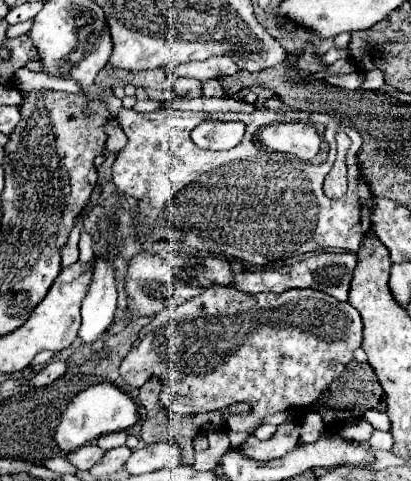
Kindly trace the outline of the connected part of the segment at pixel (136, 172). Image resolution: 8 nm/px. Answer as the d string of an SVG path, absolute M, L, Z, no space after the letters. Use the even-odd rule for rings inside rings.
M123 108L117 118L129 142L117 154L111 176L119 194L137 200L133 224L139 242L175 240L195 250L229 254L247 264L265 266L279 258L285 260L323 248L357 252L371 230L375 202L357 160L363 140L353 128L337 124L329 114L295 112L295 120L313 120L327 126L325 136L329 136L331 152L327 162L319 166L311 166L309 162L303 164L293 156L283 156L257 144L257 132L275 120L273 112L265 108L259 108L255 114L207 114L173 108L157 108L155 112L139 114ZM203 120L245 122L247 130L243 142L223 152L197 148L189 134ZM337 132L345 132L351 138L351 148L347 152L349 190L341 200L331 200L323 192L323 180L337 158Z

